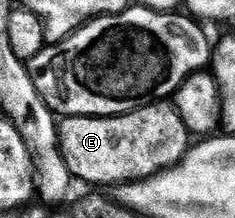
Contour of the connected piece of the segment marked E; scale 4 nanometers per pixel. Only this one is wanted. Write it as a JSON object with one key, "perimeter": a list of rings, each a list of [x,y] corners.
{"perimeter":[[[171,101],[152,102],[129,114],[115,114],[112,118],[61,117],[58,122],[60,151],[70,168],[73,179],[89,182],[92,186],[119,188],[131,182],[142,182],[176,166],[190,149],[190,135],[182,116]]]}

